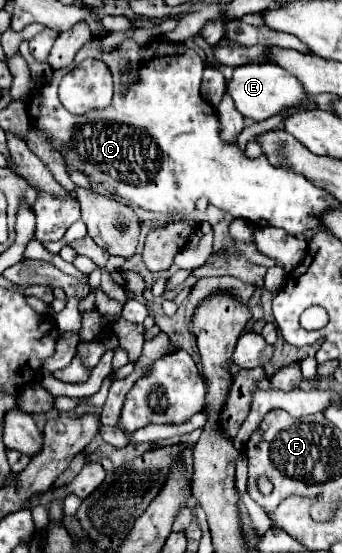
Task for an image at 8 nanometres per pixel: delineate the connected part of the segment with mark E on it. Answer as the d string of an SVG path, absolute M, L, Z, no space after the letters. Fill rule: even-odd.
M250 63L250 65L242 65L234 69L234 77L228 83L226 89L234 103L236 109L254 121L264 121L268 117L274 117L278 113L282 113L284 109L300 109L310 105L310 95L304 91L304 87L300 85L300 81L286 69L274 65L274 63Z

